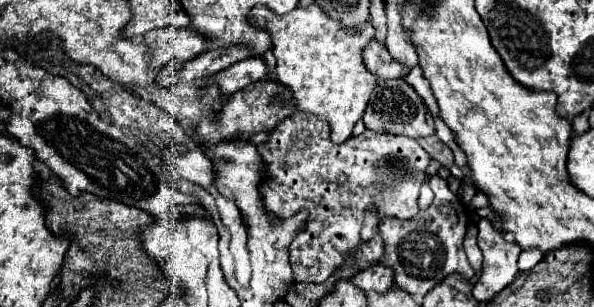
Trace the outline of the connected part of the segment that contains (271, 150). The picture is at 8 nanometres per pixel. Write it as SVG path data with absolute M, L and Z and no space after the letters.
M305 112L285 118L271 132L271 138L257 148L269 174L261 190L269 210L277 216L293 216L301 208L309 210L305 228L291 242L291 268L297 282L313 284L325 282L349 252L355 254L355 264L361 270L381 262L383 238L379 228L369 242L361 242L359 236L365 210L375 206L379 222L383 218L413 218L419 212L417 198L431 162L419 142L407 136L365 130L349 142L333 144L329 122Z

